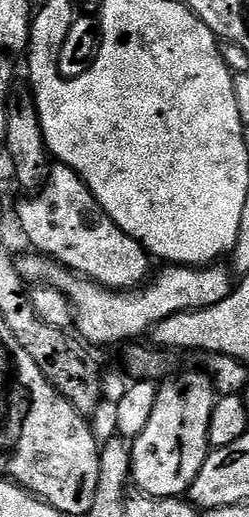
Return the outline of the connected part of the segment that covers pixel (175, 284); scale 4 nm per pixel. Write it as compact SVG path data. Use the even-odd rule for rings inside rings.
M42 254L30 255L23 257L20 255L17 260L24 281L45 282L46 287L54 288L61 293L74 308L77 329L79 328L80 332L78 335L88 345L119 344L122 340L133 339L134 336L146 337L152 328L156 328L160 322L170 316L213 306L233 290L233 279L231 280L230 274L225 269L219 268L223 266L202 268L167 266L164 267L164 272L156 271L153 279L144 283L141 290L112 292L109 288L102 288L94 280L88 280L79 273L64 268L56 260Z

